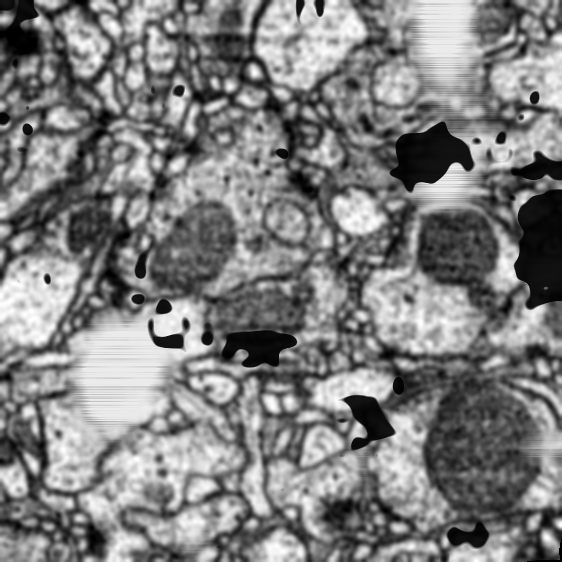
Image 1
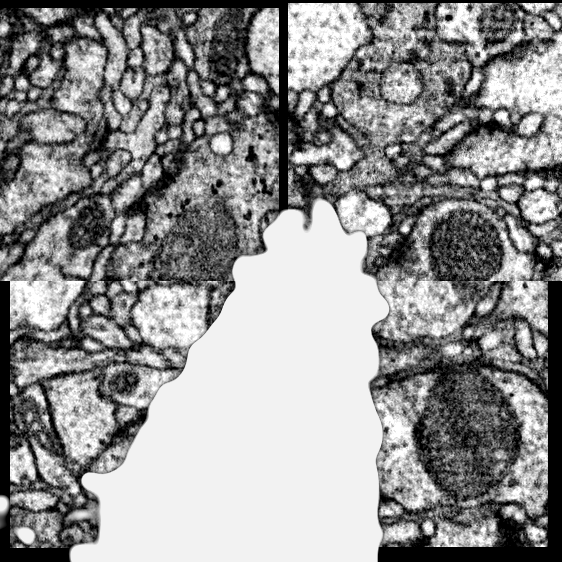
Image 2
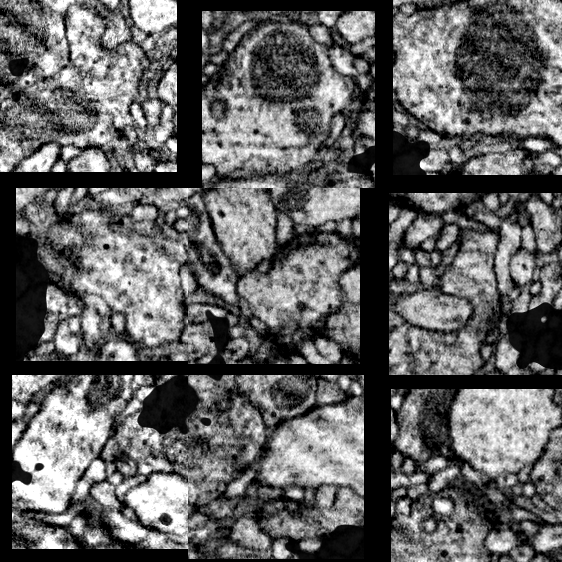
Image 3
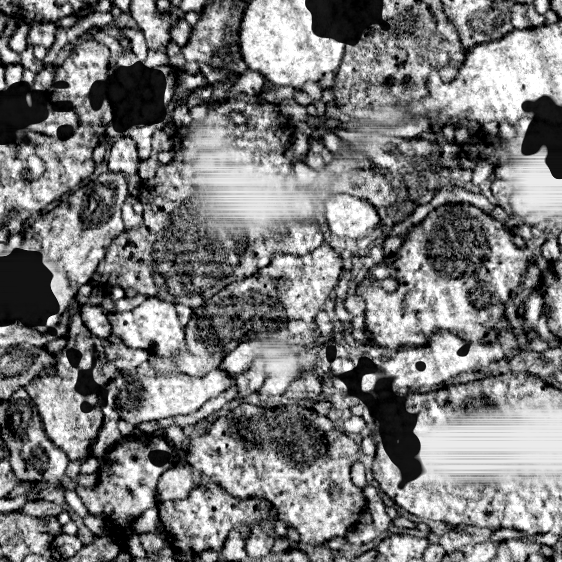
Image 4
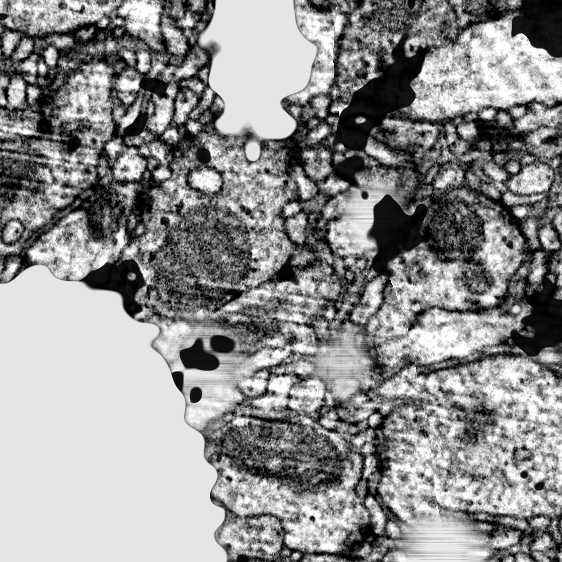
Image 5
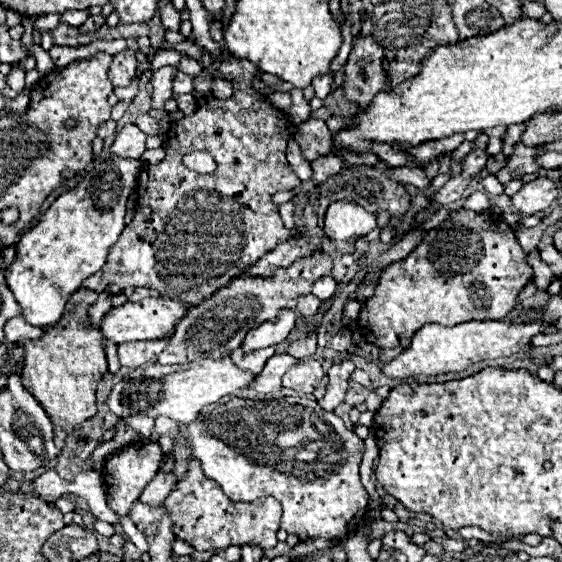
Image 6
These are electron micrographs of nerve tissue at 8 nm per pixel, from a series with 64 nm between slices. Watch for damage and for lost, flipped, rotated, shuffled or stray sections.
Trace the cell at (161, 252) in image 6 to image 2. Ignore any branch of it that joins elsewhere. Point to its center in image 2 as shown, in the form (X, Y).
(202, 242)

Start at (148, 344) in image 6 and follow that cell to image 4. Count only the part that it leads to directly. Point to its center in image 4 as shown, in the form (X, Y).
(127, 359)

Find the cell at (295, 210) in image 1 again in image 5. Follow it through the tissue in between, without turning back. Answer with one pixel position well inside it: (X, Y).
(266, 317)

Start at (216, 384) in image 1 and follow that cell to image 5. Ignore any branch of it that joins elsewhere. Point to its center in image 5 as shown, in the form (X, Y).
(270, 358)

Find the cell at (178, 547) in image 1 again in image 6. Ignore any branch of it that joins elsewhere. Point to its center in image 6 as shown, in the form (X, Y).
(203, 515)

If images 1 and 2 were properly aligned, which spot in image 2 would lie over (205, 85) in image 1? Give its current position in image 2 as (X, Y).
(202, 93)

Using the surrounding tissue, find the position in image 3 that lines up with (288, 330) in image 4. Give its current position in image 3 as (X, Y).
(90, 127)

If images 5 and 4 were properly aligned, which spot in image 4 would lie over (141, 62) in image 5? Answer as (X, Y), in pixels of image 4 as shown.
(138, 45)

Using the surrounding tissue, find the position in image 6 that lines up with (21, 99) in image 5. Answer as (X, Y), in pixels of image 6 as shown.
(18, 82)

